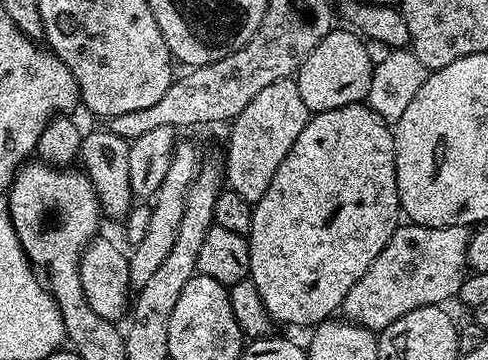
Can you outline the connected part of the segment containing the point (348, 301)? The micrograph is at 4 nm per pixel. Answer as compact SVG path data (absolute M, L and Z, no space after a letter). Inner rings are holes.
M400 224L389 239L385 251L373 259L369 271L353 283L353 291L345 295L341 313L346 320L364 325L366 329L381 331L389 327L401 315L417 311L417 307L443 305L447 300L458 298L461 283L469 275L467 248L472 230L467 227L425 227L424 225Z

